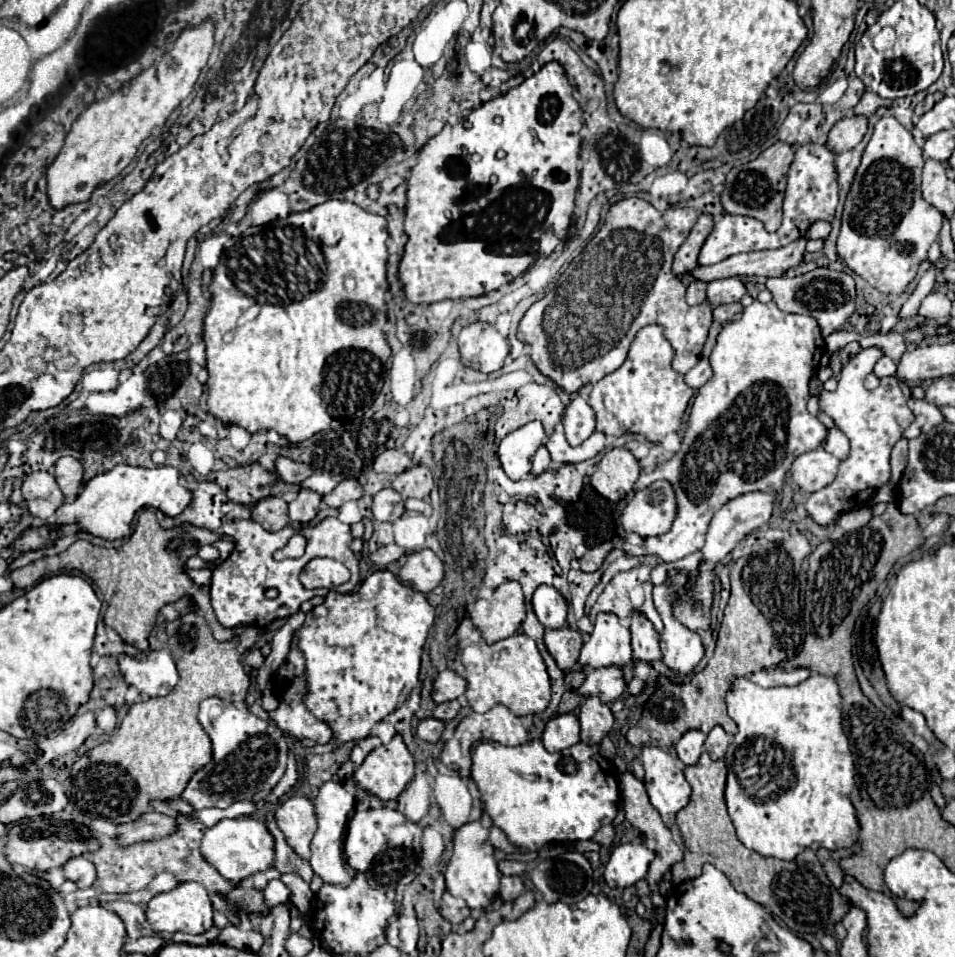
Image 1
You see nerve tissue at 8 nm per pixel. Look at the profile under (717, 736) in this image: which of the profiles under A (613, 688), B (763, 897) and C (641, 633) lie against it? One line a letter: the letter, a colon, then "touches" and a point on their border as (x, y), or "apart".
A: apart
B: touches (711, 757)
C: apart

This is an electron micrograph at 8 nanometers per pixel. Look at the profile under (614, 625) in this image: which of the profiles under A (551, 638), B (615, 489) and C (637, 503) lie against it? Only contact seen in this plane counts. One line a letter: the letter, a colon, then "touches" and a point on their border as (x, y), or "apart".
A: touches (581, 648)
B: apart
C: apart

